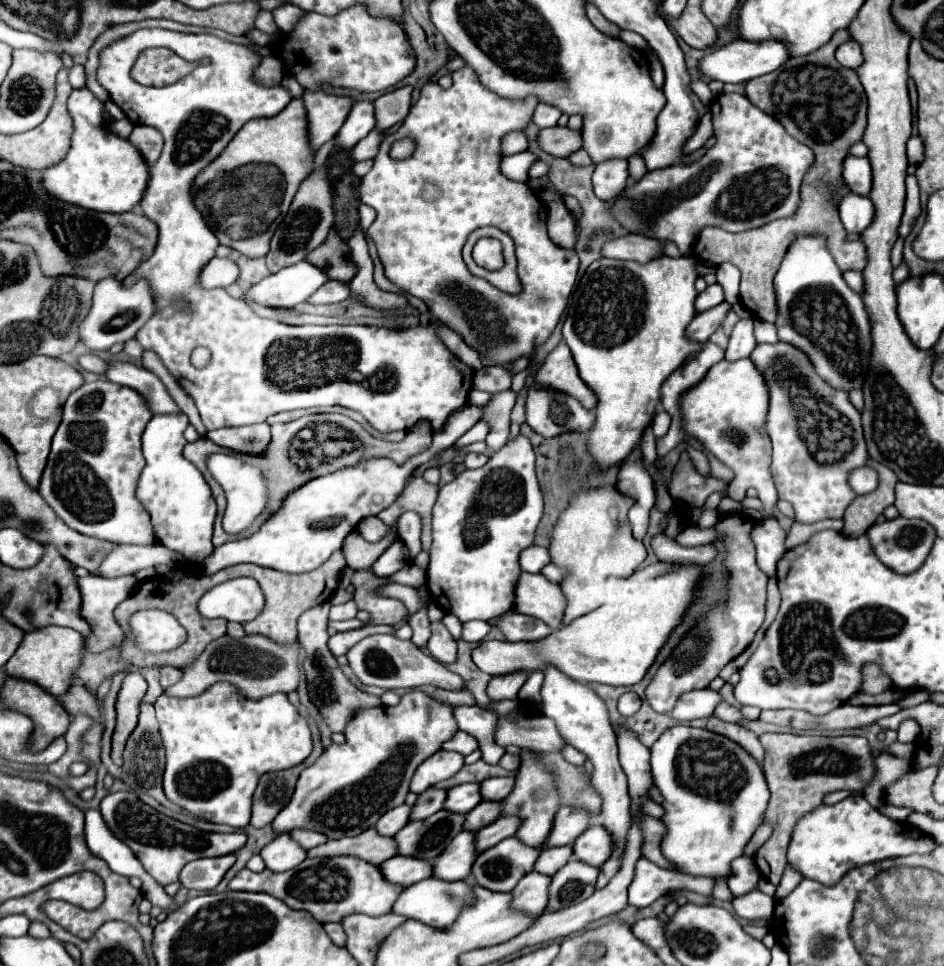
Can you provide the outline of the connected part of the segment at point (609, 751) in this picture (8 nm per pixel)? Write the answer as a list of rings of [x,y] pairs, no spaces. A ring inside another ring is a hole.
[[[554,667],[546,669],[546,677],[542,683],[542,715],[556,721],[556,727],[560,729],[560,735],[578,751],[582,751],[594,765],[592,773],[592,787],[602,799],[602,827],[608,829],[614,841],[612,857],[600,867],[600,877],[596,881],[596,887],[606,885],[608,877],[620,871],[620,861],[626,845],[628,829],[632,827],[632,811],[630,811],[630,795],[628,795],[628,779],[618,763],[618,747],[616,747],[616,735],[612,731],[608,711],[604,701],[586,685],[566,677],[564,673],[556,671]]]

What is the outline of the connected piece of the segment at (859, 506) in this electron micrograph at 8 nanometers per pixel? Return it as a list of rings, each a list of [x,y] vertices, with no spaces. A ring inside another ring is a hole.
[[[868,459],[868,467],[878,473],[880,483],[876,491],[860,495],[852,501],[852,505],[848,505],[844,515],[844,529],[840,531],[844,537],[860,537],[862,533],[866,533],[868,527],[876,523],[876,517],[894,503],[894,485],[898,483],[898,477],[892,473],[892,469],[878,465],[872,459]]]

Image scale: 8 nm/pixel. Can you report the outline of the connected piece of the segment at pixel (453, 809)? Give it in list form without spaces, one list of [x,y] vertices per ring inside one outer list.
[[[464,783],[458,787],[448,789],[444,809],[450,809],[450,813],[468,813],[480,803],[480,791],[478,783]]]

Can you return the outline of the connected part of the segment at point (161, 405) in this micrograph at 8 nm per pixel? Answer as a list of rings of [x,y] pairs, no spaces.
[[[124,361],[112,363],[106,371],[106,379],[138,391],[146,399],[146,405],[154,415],[158,415],[158,413],[180,413],[180,407],[168,395],[162,381],[156,375],[152,375],[150,371],[146,371],[134,363],[124,363]]]

